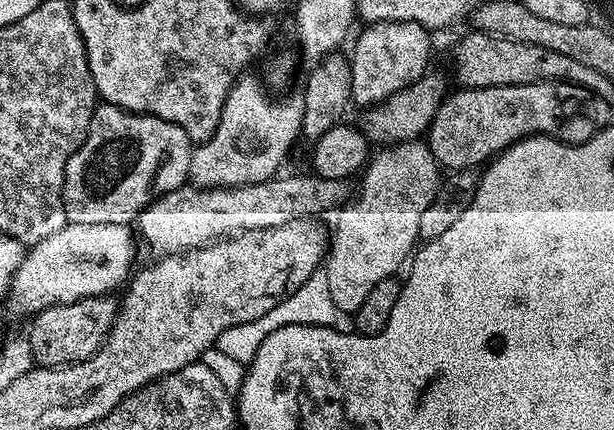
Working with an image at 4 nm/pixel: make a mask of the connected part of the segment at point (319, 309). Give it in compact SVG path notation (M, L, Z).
M319 269L295 293L289 295L279 305L275 305L274 309L265 313L263 317L256 318L253 322L225 329L217 338L215 349L227 359L235 363L241 363L241 365L247 365L254 359L259 345L275 329L285 328L287 324L312 324L315 327L330 327L336 324L336 317L339 317L339 312L331 298L331 289L328 288L327 275L323 269Z

